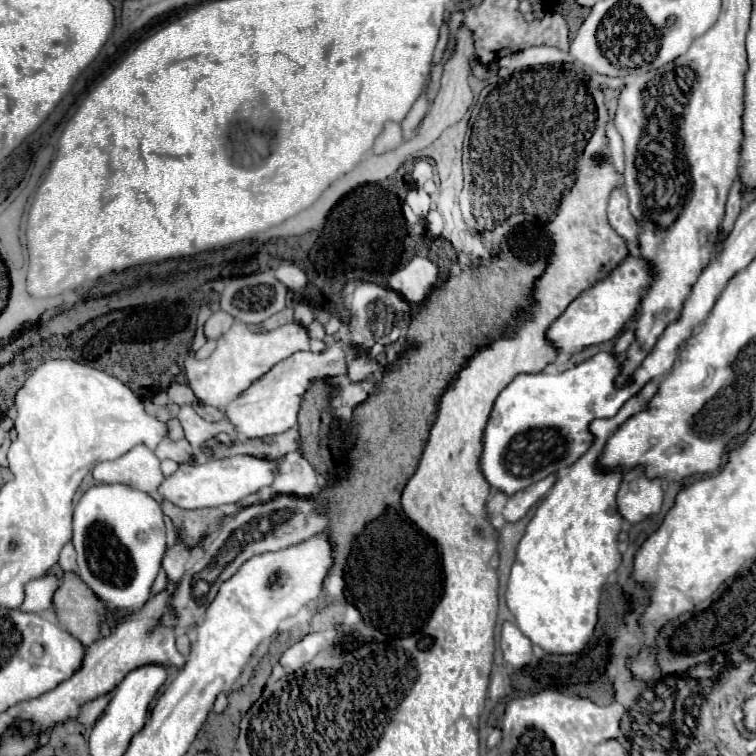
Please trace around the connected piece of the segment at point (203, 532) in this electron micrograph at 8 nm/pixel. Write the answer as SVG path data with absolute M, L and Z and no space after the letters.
M161 501L161 507L163 507L163 513L171 517L177 529L177 539L183 541L189 549L201 545L201 539L205 539L207 535L219 531L223 519L227 517L221 509L187 511L169 501Z

